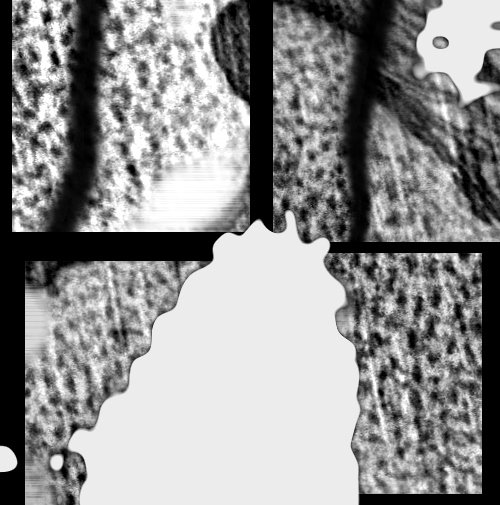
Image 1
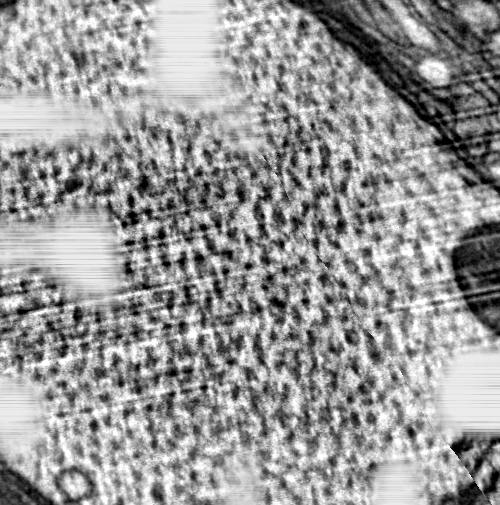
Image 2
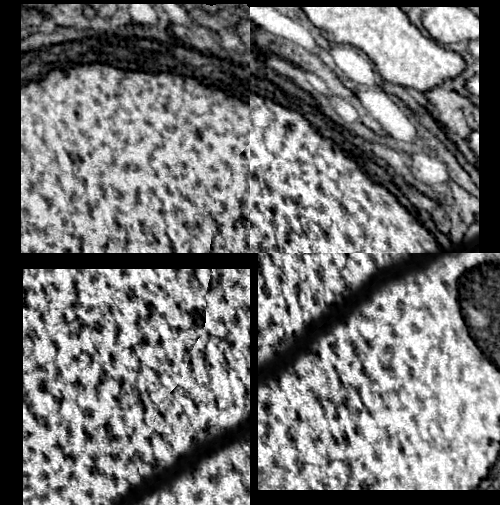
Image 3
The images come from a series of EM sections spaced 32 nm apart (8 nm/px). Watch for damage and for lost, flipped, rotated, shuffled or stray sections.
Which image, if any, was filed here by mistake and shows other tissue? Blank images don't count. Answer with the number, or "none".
none

